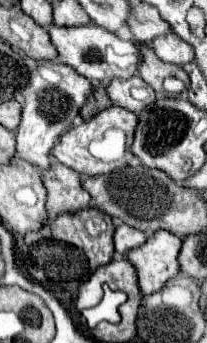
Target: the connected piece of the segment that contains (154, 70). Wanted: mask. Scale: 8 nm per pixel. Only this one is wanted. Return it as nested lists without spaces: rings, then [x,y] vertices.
[[[136,42],[136,44],[138,44],[138,50],[142,52],[142,62],[138,66],[138,72],[146,84],[150,84],[154,90],[162,90],[162,82],[166,78],[178,78],[184,84],[188,84],[188,74],[180,66],[166,64],[148,46],[144,46],[140,42]]]

